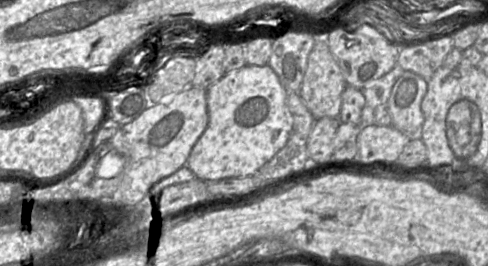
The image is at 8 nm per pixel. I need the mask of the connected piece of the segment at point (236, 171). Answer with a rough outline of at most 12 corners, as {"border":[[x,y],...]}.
{"border":[[269,66],[207,89],[208,125],[186,166],[201,180],[253,175],[293,116]]}

